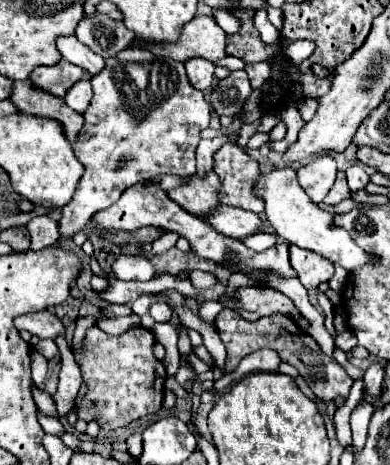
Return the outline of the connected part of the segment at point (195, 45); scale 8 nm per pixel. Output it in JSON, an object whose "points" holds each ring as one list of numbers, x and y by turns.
{"points":[[196,16,184,26,184,32,176,44,140,44,142,48,148,48,150,52,186,62,190,58,204,58,210,62,224,60,228,36,224,30,216,24,214,16]]}

